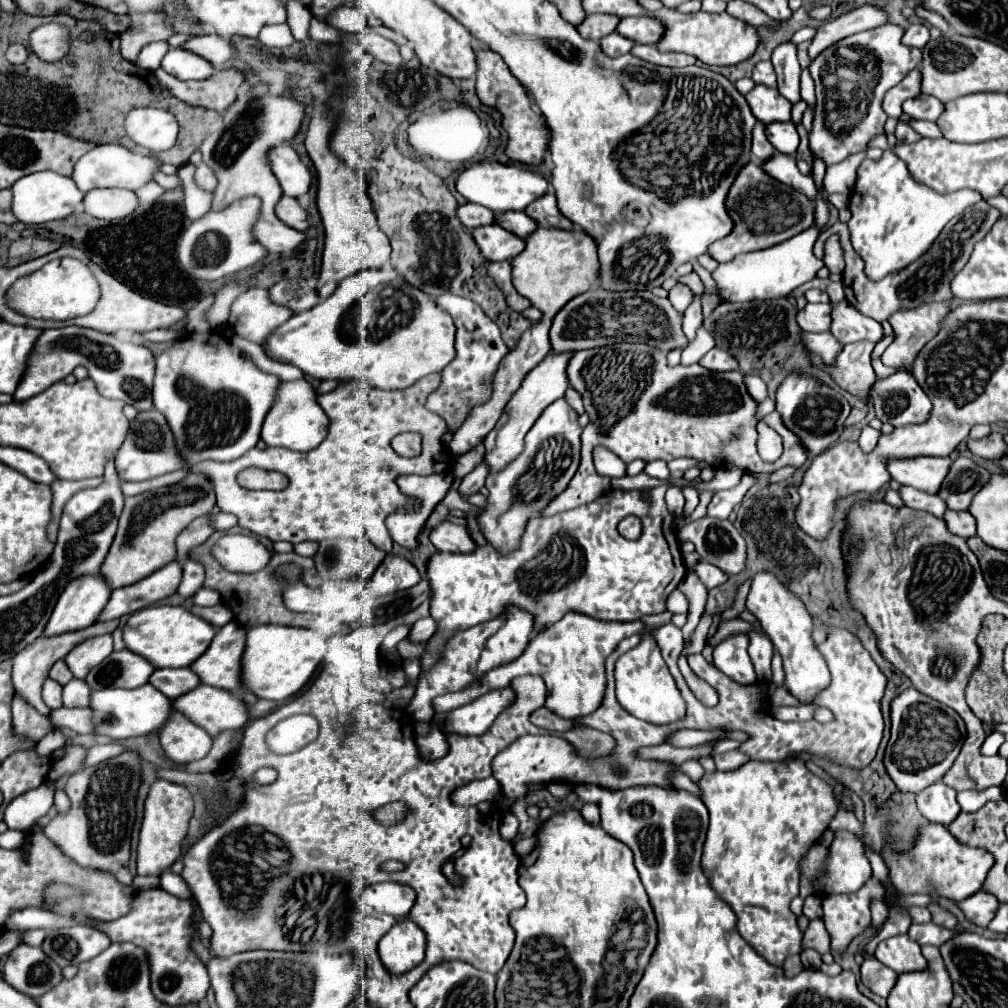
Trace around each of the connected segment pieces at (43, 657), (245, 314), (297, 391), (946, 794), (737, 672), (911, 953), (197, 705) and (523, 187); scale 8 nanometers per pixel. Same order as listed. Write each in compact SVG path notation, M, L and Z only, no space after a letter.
M110 620L110 622L96 622L84 630L72 632L72 634L62 634L62 636L54 636L54 638L38 638L36 642L32 642L28 648L24 648L24 652L16 654L16 658L12 660L12 682L14 682L14 694L16 696L24 696L28 700L28 704L32 704L40 714L50 714L50 708L44 704L40 692L42 692L42 684L48 678L48 672L52 668L52 664L56 664L60 658L64 658L74 646L78 646L80 642L92 638L92 636L100 636L100 634L110 634L118 628L120 620Z
M250 288L242 292L232 306L232 326L242 338L252 342L264 342L274 328L282 326L294 312L270 300L266 288Z
M304 378L294 382L282 382L278 398L262 426L262 442L266 446L284 446L288 450L308 452L316 448L326 434L328 434L328 416L324 416L324 410L316 404L314 388Z
M942 780L928 786L924 792L916 794L916 804L920 814L934 824L948 826L958 814L960 806L956 802L956 790L946 786Z
M740 632L722 640L714 650L716 668L742 686L758 682L754 666L748 656L748 640L750 636L746 632Z
M908 934L892 936L884 942L878 944L876 948L876 958L892 968L894 972L918 972L926 968L926 960L920 952L920 946L908 938Z
M200 684L192 692L172 702L174 710L202 726L210 736L222 730L236 730L248 724L248 706L242 698L228 690Z
M486 160L486 162L478 162L478 164L470 164L464 172L460 172L458 180L456 180L456 190L474 204L482 204L490 210L494 210L496 214L500 212L523 211L528 204L532 204L534 200L538 200L540 196L544 196L548 192L548 180L528 168L528 166L512 166L512 164L500 164L494 160Z

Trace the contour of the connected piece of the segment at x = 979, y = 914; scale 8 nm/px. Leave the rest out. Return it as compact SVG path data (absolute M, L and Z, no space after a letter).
M980 890L972 896L968 896L966 900L962 900L960 908L968 920L976 922L978 926L988 926L990 920L994 918L994 914L998 912L998 900L996 900L996 896Z

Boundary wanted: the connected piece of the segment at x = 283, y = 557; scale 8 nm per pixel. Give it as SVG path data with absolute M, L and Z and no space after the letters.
M234 526L234 528L224 530L224 532L218 530L218 532L214 532L214 534L210 536L210 540L206 540L204 544L200 544L200 546L192 548L192 552L188 552L188 558L194 558L194 560L200 562L200 564L204 566L204 570L206 570L204 588L216 588L216 590L220 592L220 596L222 596L222 602L232 608L234 620L240 622L240 624L244 624L246 628L252 628L252 626L258 626L258 624L280 624L280 626L312 628L312 624L314 624L314 622L312 622L312 620L314 620L312 614L300 614L300 612L290 612L290 610L286 610L286 606L284 606L284 602L282 602L282 594L280 594L280 590L284 588L284 584L274 576L274 572L276 572L276 568L278 568L280 564L284 564L284 562L300 564L300 566L302 566L302 580L304 580L308 586L316 588L316 586L320 586L320 580L322 580L322 578L318 576L318 572L316 572L316 568L314 568L314 560L312 560L312 558L298 556L298 554L294 554L294 552L290 552L290 554L276 554L276 552L272 550L272 542L270 542L268 538L258 538L258 540L272 552L272 560L268 562L268 566L262 568L260 572L248 574L248 576L246 576L246 574L230 574L230 572L222 570L222 566L220 566L216 560L212 560L212 556L210 556L212 544L214 544L220 536L224 536L224 534L246 534L246 530L240 528L240 526Z

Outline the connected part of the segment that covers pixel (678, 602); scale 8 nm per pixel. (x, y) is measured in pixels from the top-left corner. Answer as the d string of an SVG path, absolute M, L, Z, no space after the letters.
M676 589L666 600L666 607L673 614L686 613L688 611L688 601L685 595L679 589Z

